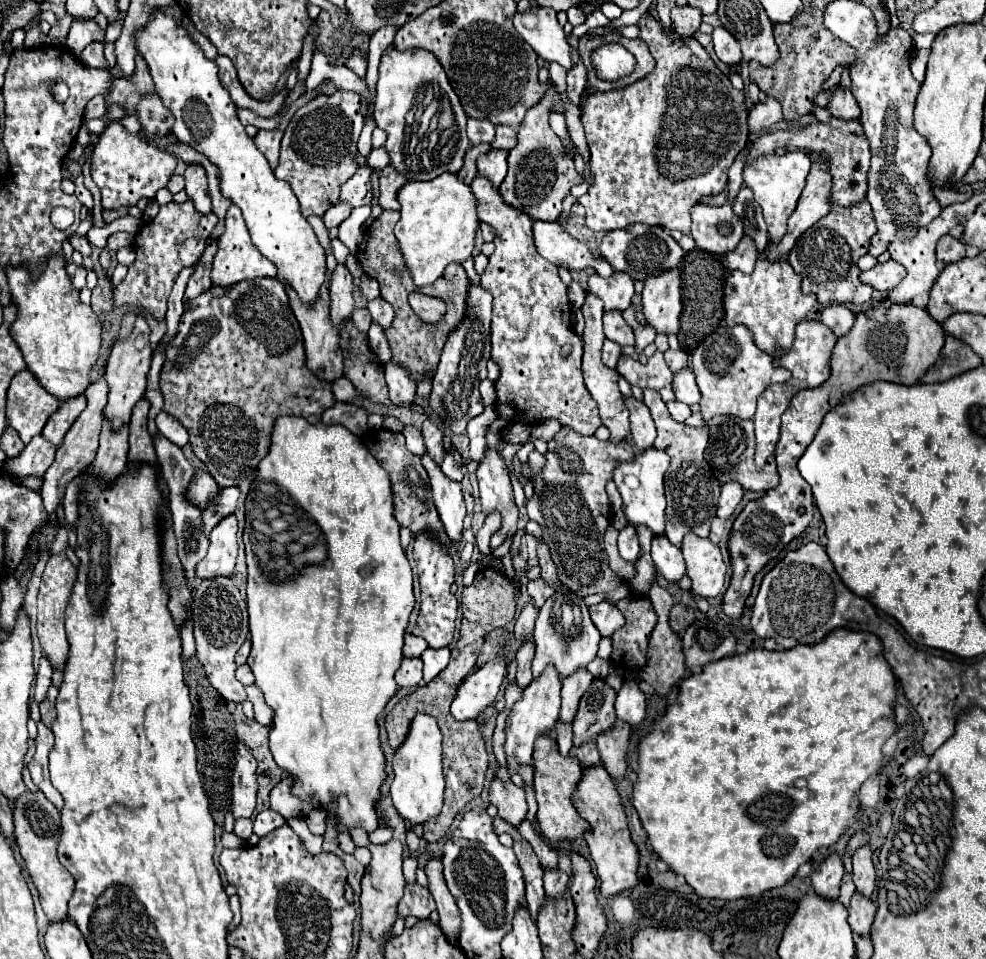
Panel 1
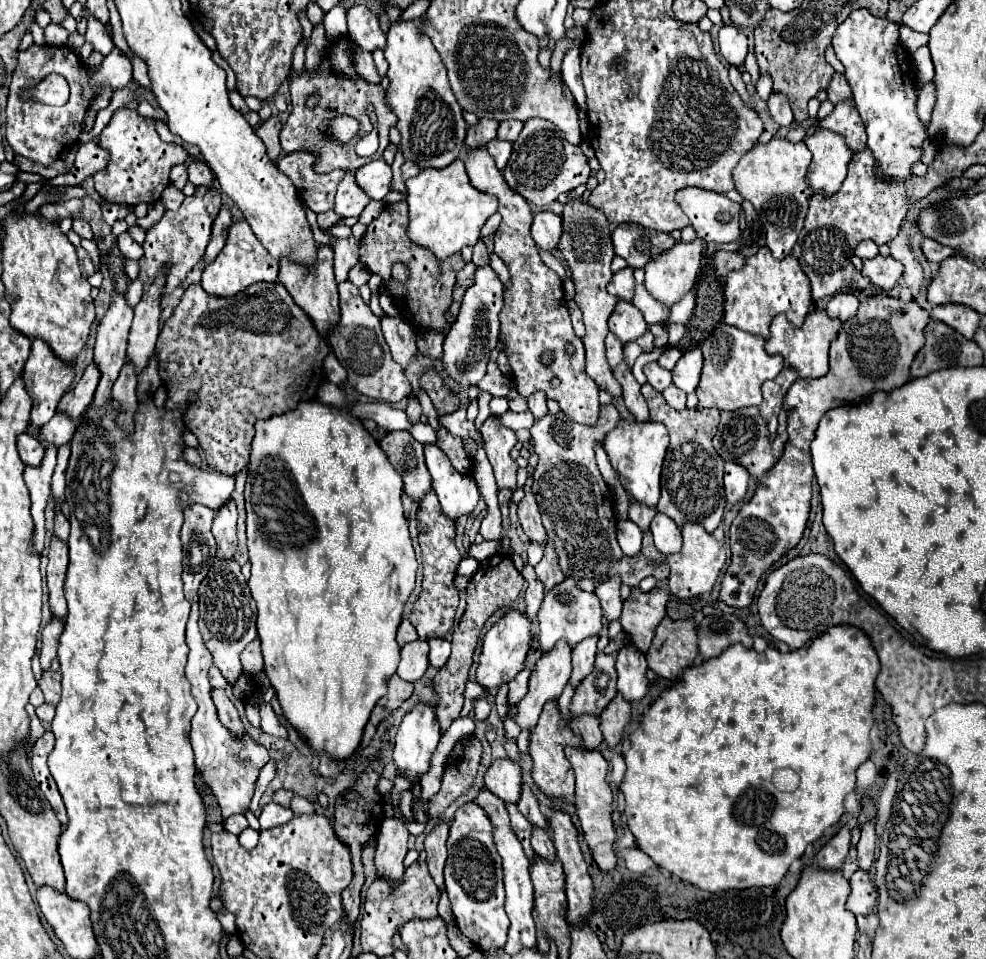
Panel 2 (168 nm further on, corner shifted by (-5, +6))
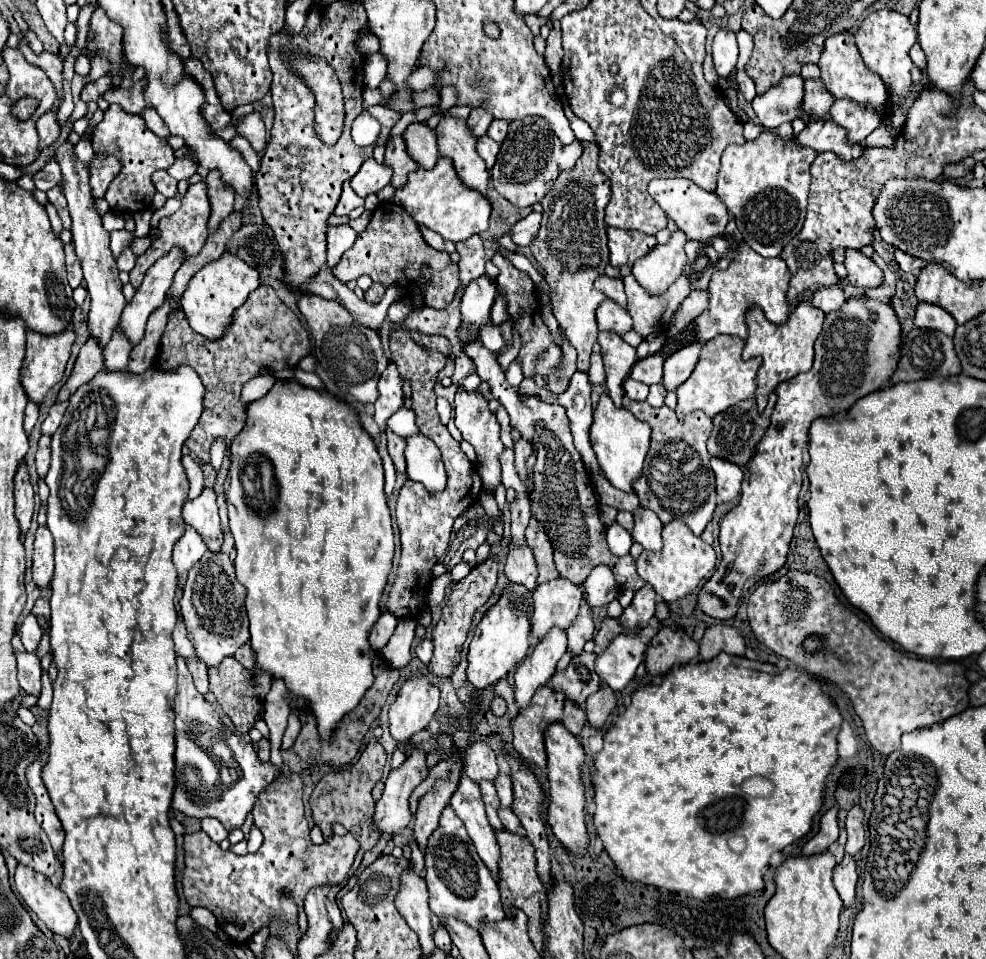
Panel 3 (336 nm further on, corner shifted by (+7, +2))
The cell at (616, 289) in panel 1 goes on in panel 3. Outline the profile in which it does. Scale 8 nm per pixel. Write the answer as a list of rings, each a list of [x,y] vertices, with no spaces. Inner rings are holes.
[[[603,274],[595,280],[595,288],[603,292],[607,298],[611,298],[613,302],[617,302],[621,308],[627,308],[627,296],[625,296],[621,278],[609,278]]]

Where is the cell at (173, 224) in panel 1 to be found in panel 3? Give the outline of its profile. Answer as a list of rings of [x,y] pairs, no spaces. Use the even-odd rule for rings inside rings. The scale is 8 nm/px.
[[[197,182],[197,184],[191,184],[187,188],[187,194],[183,196],[183,202],[181,202],[181,208],[171,214],[171,216],[165,216],[159,220],[159,226],[157,226],[157,234],[151,234],[151,246],[147,248],[145,254],[137,256],[137,262],[135,262],[135,268],[131,270],[131,284],[135,288],[139,288],[145,272],[149,270],[149,266],[159,260],[161,256],[165,256],[171,248],[181,248],[185,258],[191,258],[191,256],[197,256],[199,250],[203,248],[205,240],[207,240],[207,220],[209,220],[209,200],[207,200],[207,188],[203,182]]]

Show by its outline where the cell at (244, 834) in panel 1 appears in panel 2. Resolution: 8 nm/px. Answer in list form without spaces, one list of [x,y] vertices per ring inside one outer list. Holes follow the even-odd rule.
[[[235,814],[235,816],[223,820],[223,828],[227,832],[231,832],[231,834],[241,834],[247,826],[249,826],[249,822],[247,822],[247,818],[243,814]]]

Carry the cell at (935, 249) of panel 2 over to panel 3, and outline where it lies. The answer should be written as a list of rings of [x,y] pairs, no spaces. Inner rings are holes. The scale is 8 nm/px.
[[[895,250],[895,260],[897,260],[897,264],[899,264],[899,268],[901,270],[905,270],[905,272],[919,272],[927,262],[925,260],[921,260],[921,258],[915,258],[915,256],[911,256],[911,254],[905,254],[905,252],[901,252],[901,250]]]

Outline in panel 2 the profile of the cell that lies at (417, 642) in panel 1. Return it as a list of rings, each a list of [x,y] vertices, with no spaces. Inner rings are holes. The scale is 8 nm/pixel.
[[[403,618],[401,624],[399,624],[399,628],[397,628],[397,644],[399,644],[399,646],[405,646],[407,642],[413,642],[413,640],[417,640],[417,638],[419,638],[419,636],[417,636],[413,624],[411,624],[407,618]]]

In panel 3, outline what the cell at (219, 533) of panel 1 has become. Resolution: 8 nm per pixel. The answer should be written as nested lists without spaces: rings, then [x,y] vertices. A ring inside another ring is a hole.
[[[205,488],[197,498],[183,504],[183,520],[195,528],[211,552],[219,552],[223,544],[223,530],[219,524],[217,496],[213,488]]]

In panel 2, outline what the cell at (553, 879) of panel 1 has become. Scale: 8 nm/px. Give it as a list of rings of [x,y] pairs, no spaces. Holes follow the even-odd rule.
[[[533,826],[533,830],[531,830],[531,846],[539,856],[543,856],[547,860],[555,858],[555,846],[553,846],[553,842],[549,838],[547,828],[535,828]]]

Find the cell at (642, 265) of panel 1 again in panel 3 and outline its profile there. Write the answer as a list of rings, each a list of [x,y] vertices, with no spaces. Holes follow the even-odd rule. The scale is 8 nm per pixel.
[[[607,228],[607,236],[609,236],[611,266],[617,268],[633,264],[637,258],[645,256],[657,244],[655,236],[643,232],[627,232],[619,228]]]

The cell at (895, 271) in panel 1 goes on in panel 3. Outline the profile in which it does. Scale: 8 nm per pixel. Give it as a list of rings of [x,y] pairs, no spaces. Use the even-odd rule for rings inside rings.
[[[847,250],[845,266],[849,272],[849,282],[853,286],[875,288],[883,284],[883,270],[861,250]]]

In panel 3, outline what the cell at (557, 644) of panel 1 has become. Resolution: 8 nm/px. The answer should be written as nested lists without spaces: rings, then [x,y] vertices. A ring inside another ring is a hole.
[[[565,578],[537,586],[533,592],[533,612],[529,616],[531,634],[541,640],[553,626],[567,630],[575,622],[581,602],[581,588]]]

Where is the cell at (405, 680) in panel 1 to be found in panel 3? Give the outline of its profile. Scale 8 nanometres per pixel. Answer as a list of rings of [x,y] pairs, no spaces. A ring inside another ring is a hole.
[[[403,620],[403,624],[397,624],[397,630],[387,642],[387,646],[379,650],[379,656],[383,656],[389,668],[401,670],[409,666],[413,638],[415,638],[415,620]]]

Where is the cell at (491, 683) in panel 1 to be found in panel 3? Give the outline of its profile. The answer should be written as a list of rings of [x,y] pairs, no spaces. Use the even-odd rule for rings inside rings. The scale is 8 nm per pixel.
[[[509,584],[499,602],[483,616],[483,620],[475,628],[475,636],[469,644],[469,666],[467,666],[467,678],[475,688],[487,688],[495,684],[497,680],[505,678],[513,668],[519,666],[519,662],[525,658],[529,648],[529,614],[531,612],[531,592],[527,592],[519,584]]]

